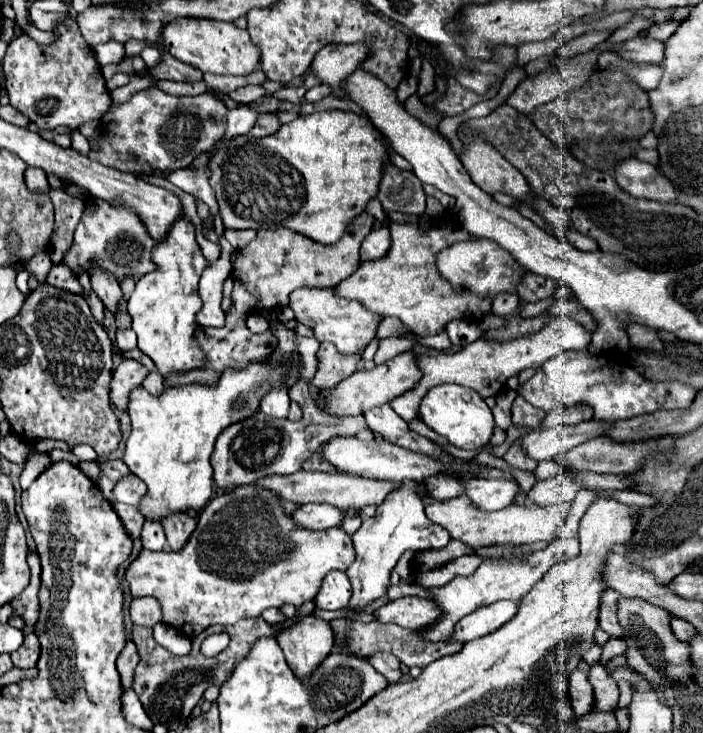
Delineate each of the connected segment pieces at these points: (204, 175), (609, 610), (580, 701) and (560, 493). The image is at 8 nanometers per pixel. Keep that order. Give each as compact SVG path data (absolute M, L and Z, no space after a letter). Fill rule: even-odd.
M200 168L196 172L190 172L190 170L176 170L176 172L160 172L158 176L170 180L172 184L174 182L180 182L180 188L186 190L188 194L192 196L198 196L198 199L208 204L210 209L210 216L214 218L216 212L218 212L219 206L216 204L216 198L214 198L214 192L208 184L208 168Z
M606 588L602 592L602 598L600 598L600 614L598 614L598 626L610 634L610 636L624 636L622 634L622 628L616 620L616 600L620 598L620 594L616 590L610 590Z
M572 670L568 674L568 692L576 716L584 716L592 710L592 686L588 684L586 674L582 674L580 670Z
M560 472L556 478L536 482L528 492L528 500L536 506L554 506L560 502L572 502L582 486L572 480L568 472Z

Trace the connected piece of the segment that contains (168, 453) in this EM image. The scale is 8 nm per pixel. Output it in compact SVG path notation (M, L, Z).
M278 322L270 328L270 332L276 338L276 348L270 352L270 356L264 362L250 362L246 368L226 368L216 384L184 384L184 386L166 386L160 396L150 394L144 386L138 386L130 392L128 398L128 414L132 420L132 432L126 440L126 452L124 462L136 474L142 478L148 486L148 492L144 500L138 504L138 510L144 514L146 520L158 520L166 516L170 510L202 510L206 502L212 496L212 448L218 438L218 434L250 416L254 416L260 400L274 388L286 388L290 390L298 380L312 382L318 370L318 346L320 342L316 338L304 338L298 336L292 328Z

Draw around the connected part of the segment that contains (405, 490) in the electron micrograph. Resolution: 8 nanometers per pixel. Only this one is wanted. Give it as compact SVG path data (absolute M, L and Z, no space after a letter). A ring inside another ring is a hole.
M402 480L394 492L386 496L386 500L378 506L376 514L372 518L364 518L358 532L352 536L354 548L356 548L356 560L346 570L354 594L348 602L348 608L354 610L358 606L366 606L376 598L382 598L386 594L386 588L390 586L390 572L398 564L400 556L408 550L430 550L430 548L442 548L450 542L450 536L444 528L438 524L432 524L424 514L424 496L422 496L422 484L416 480Z

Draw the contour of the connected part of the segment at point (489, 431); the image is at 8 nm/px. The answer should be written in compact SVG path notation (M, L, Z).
M456 384L434 386L422 398L420 420L424 424L428 424L434 432L446 436L450 440L450 444L454 444L458 448L464 448L464 450L474 450L474 448L486 446L490 442L492 434L494 434L494 428L496 428L492 410L484 402L484 398L480 398L480 394L474 392L472 388L456 386Z

